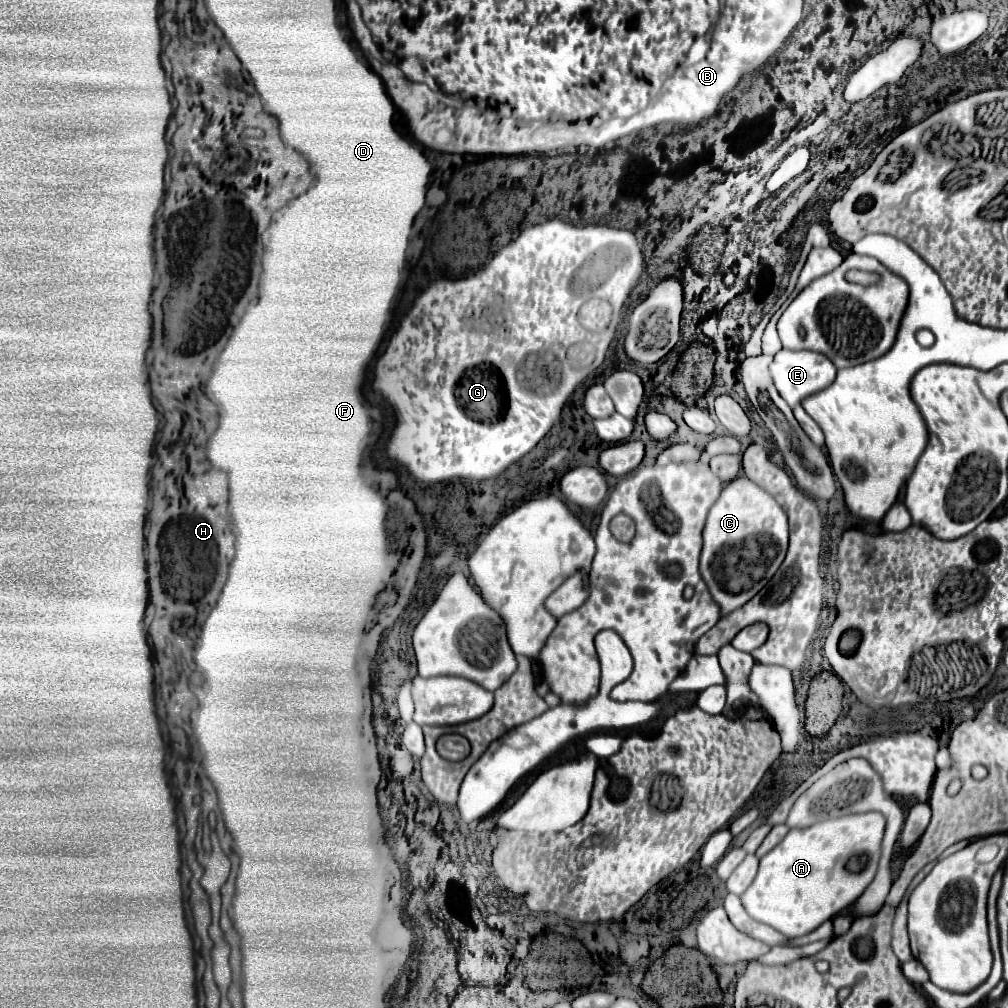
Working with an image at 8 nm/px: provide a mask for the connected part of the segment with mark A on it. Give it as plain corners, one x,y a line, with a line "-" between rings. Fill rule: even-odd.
879,812
849,814
817,822
805,830
789,830
787,836
761,858
759,874
741,896
745,910
757,922
769,924
787,938
797,938
819,928
827,918
849,908
875,878
885,818
-
853,856
865,856
865,868
853,874
847,864

